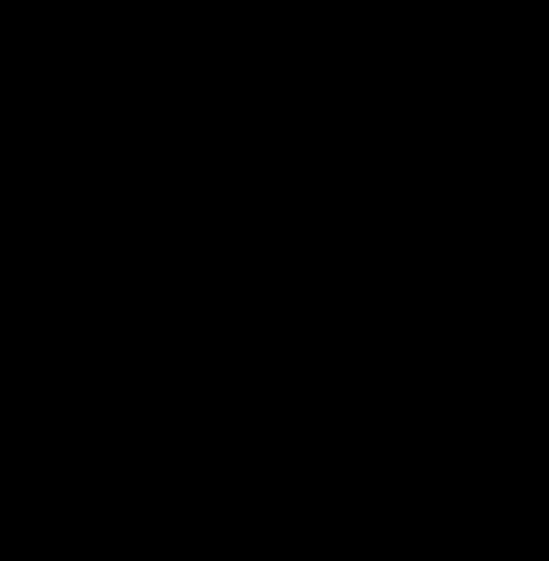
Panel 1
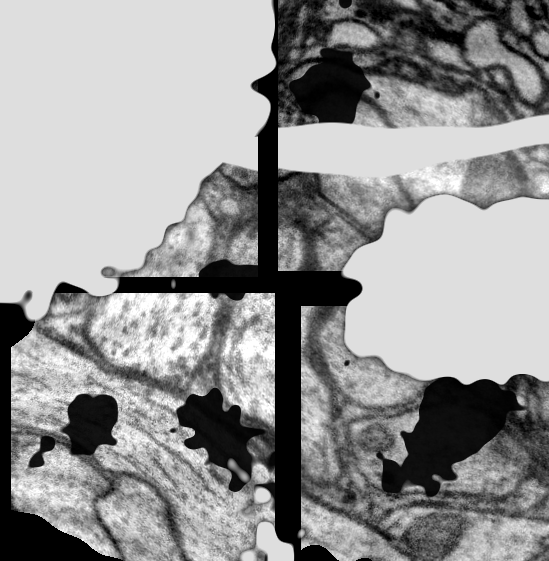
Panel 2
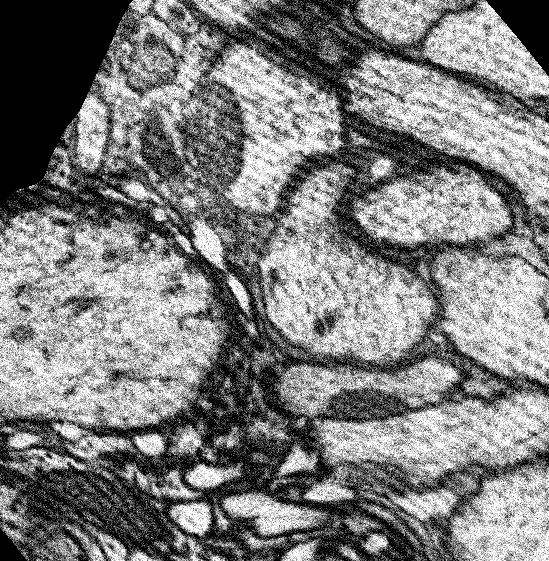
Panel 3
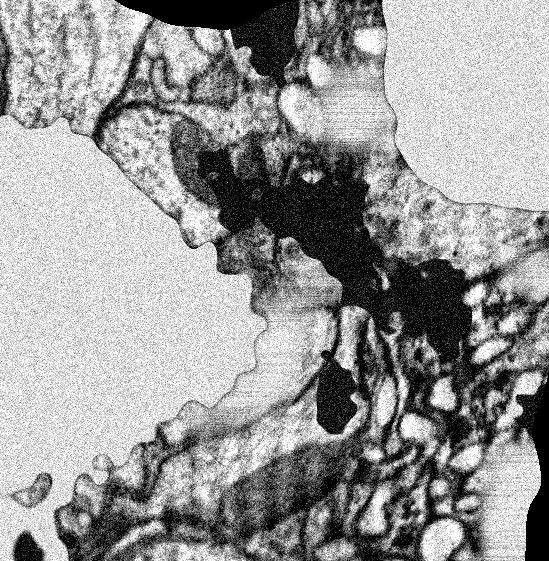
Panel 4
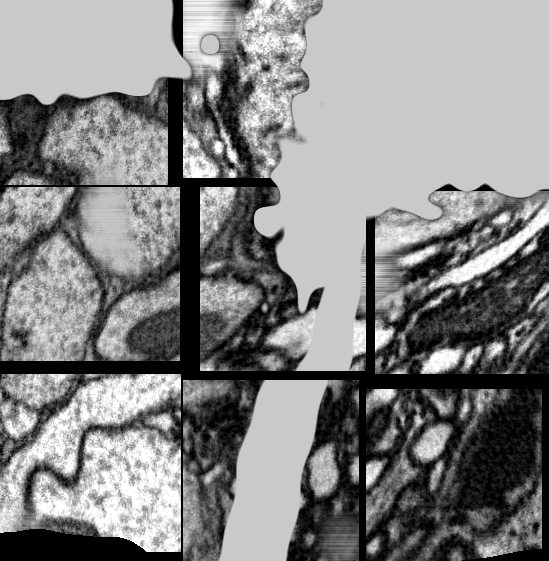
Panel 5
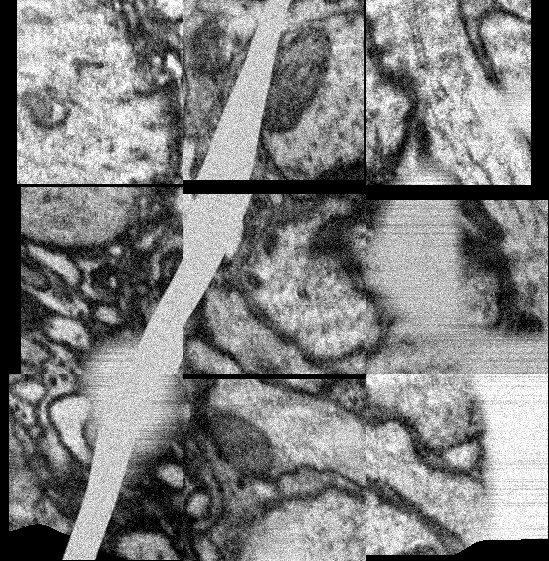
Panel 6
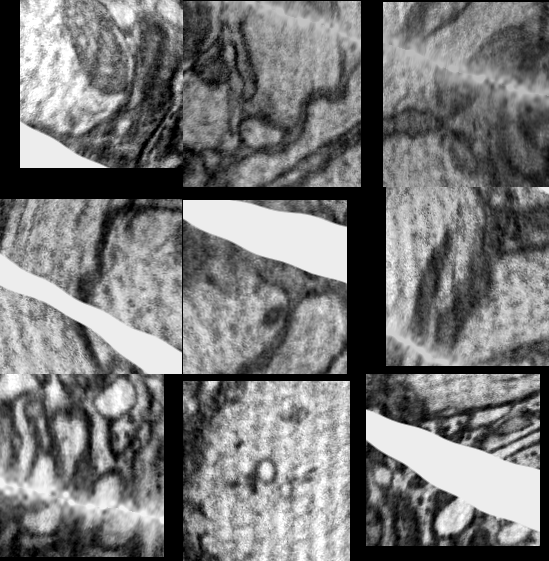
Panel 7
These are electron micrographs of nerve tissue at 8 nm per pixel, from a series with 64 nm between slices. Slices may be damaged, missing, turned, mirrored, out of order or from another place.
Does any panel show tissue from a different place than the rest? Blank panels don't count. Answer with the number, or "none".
none

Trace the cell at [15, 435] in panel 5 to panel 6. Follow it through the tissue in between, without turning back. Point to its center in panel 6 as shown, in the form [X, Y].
[463, 458]

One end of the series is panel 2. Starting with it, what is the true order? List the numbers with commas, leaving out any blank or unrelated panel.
2, 4, 7, 6, 3, 5

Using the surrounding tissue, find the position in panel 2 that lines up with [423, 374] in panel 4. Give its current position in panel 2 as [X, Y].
[421, 27]

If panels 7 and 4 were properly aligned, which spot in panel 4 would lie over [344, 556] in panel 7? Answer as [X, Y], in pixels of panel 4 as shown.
[501, 224]

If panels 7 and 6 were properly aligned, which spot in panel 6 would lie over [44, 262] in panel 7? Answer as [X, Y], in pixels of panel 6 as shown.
[427, 72]

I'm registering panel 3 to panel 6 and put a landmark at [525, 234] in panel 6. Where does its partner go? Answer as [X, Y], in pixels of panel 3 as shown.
[474, 137]

